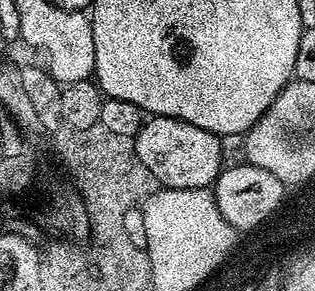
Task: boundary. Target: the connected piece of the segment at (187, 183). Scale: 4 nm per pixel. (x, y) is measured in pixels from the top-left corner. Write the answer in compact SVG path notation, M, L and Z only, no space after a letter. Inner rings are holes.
M151 116L143 120L141 131L133 139L140 162L156 175L162 187L168 189L202 191L205 185L206 188L213 186L224 168L221 136L175 117Z

